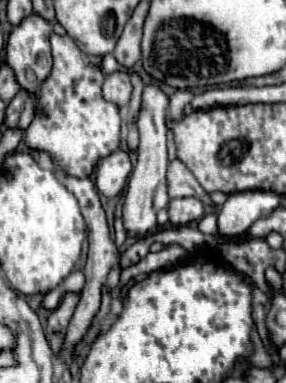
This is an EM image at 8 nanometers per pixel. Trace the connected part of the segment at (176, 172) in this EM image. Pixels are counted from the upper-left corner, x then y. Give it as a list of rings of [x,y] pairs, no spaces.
[[[173,160],[167,170],[167,192],[169,198],[197,198],[205,206],[215,206],[211,196],[199,186],[195,176],[179,162]]]

